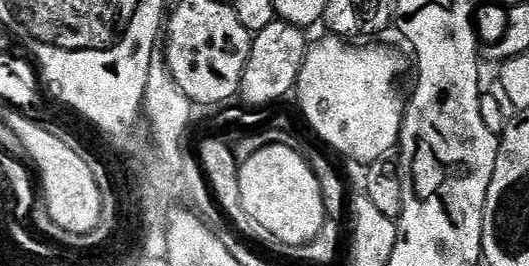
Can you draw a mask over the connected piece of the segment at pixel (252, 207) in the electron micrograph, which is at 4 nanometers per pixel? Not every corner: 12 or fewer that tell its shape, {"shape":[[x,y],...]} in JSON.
{"shape":[[296,147],[246,154],[239,197],[278,244],[323,229],[325,195]]}

